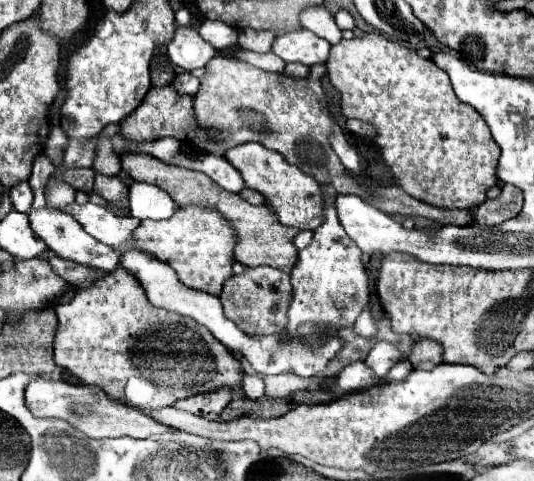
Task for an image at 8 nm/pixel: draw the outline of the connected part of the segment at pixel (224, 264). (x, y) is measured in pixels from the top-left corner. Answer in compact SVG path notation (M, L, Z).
M183 206L167 220L141 220L133 232L133 242L157 260L167 262L187 288L219 296L223 282L233 276L233 248L237 244L237 234L231 222L217 210Z

